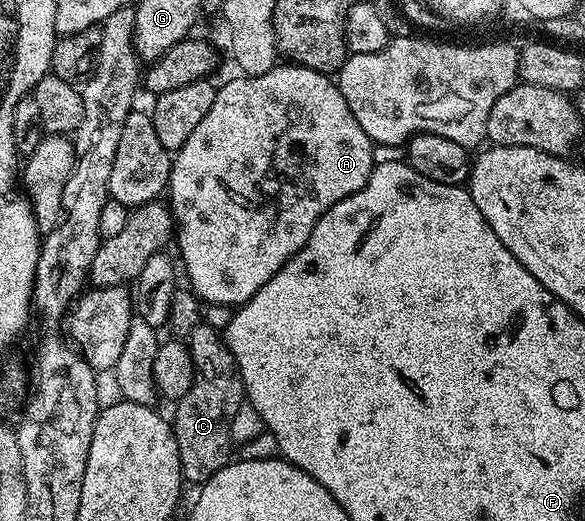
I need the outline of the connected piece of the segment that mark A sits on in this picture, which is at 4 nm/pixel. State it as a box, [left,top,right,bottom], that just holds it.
[169,64,375,306]

